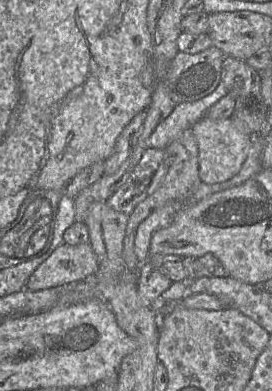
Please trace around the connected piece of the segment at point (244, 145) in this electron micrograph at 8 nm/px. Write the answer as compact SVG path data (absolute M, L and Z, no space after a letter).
M204 116L194 124L192 131L198 147L198 172L201 182L207 184L225 182L240 171L253 136L238 130L230 118L211 120Z

